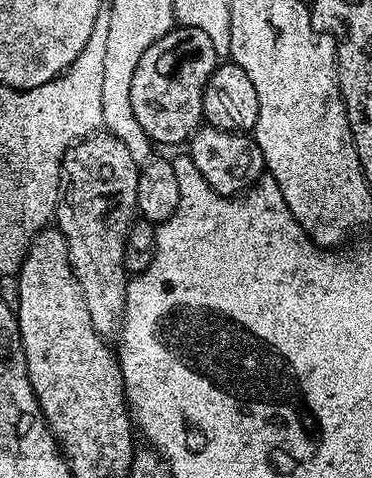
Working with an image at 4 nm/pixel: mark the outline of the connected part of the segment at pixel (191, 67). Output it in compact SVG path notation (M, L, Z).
M175 26L144 50L140 62L136 62L136 74L132 74L132 114L136 114L136 122L144 126L144 134L148 134L151 142L185 145L203 127L204 86L208 86L208 78L219 63L220 54L212 46L212 38L200 26Z

